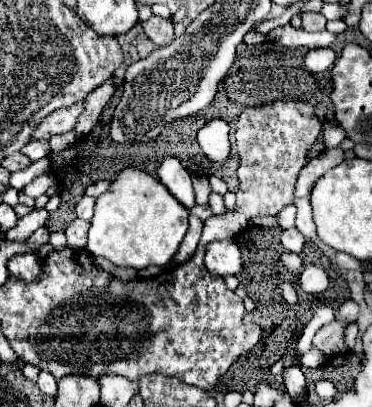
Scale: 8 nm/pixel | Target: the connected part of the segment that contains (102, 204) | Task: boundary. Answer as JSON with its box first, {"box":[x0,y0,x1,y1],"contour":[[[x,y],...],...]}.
{"box":[86,167,190,267],"contour":[[[126,167],[112,181],[110,189],[96,199],[86,249],[92,255],[106,257],[120,267],[166,267],[184,239],[188,215],[190,213],[186,213],[186,209],[158,179],[144,173],[142,169]]]}

